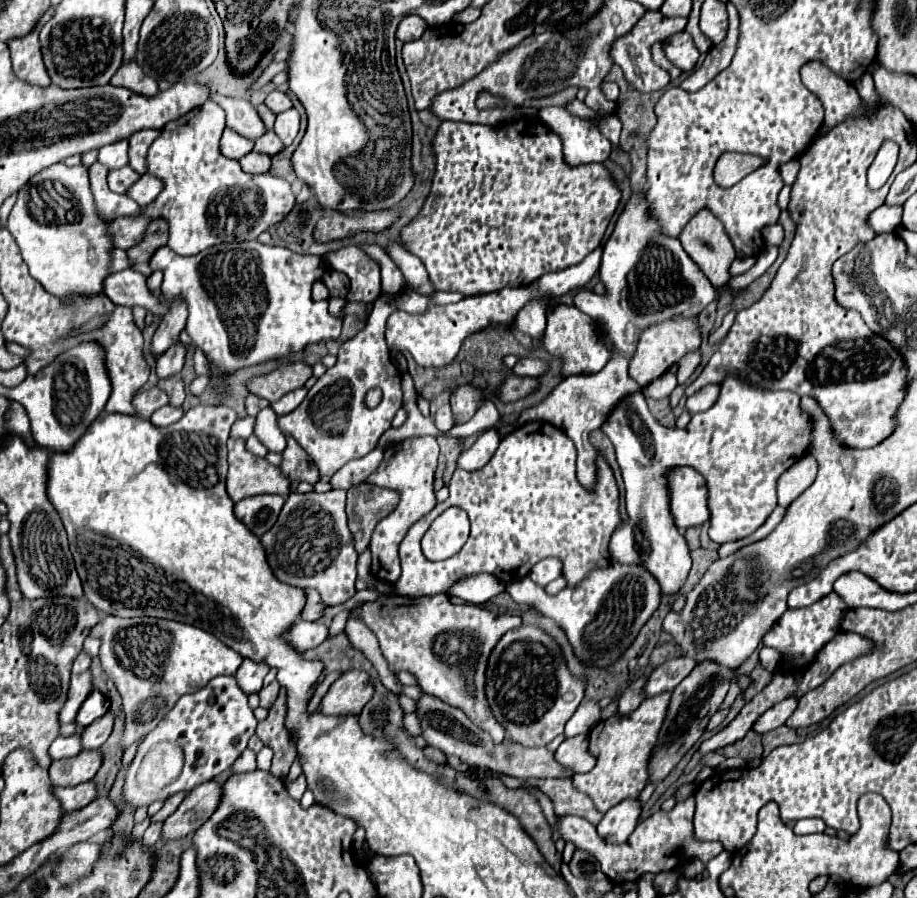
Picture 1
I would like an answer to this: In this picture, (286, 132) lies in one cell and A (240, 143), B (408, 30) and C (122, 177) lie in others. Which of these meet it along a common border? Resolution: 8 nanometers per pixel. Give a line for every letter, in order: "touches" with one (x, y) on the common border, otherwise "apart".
A: apart
B: apart
C: apart

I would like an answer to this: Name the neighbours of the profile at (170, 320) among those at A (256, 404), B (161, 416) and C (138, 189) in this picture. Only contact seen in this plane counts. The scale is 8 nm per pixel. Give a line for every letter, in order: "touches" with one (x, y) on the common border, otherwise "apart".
A: apart
B: apart
C: apart

